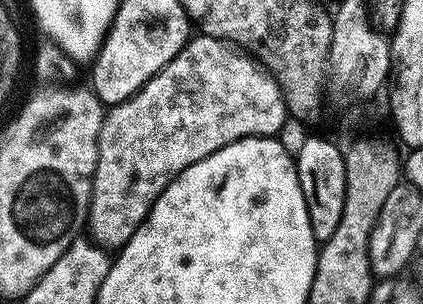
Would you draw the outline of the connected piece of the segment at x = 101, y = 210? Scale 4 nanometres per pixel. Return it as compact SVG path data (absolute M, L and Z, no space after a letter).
M202 34L188 39L184 48L156 76L149 78L143 88L104 115L99 157L95 175L91 177L91 206L87 210L86 223L86 227L91 228L90 239L100 248L118 250L125 247L151 213L155 199L167 189L171 180L193 166L193 162L201 162L201 158L209 158L209 154L219 148L246 136L271 138L282 130L283 119L289 116L282 90L262 64L250 55L234 52L229 45Z

